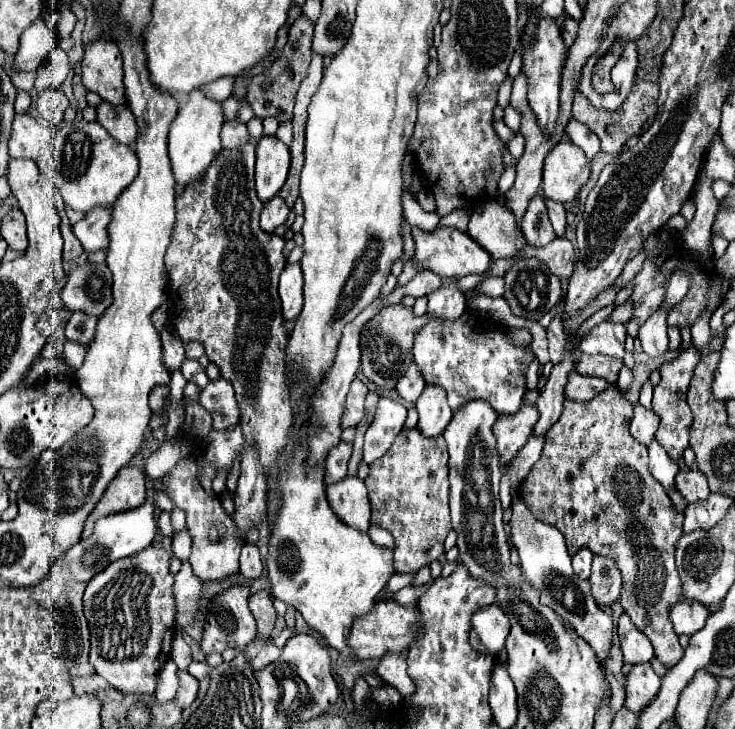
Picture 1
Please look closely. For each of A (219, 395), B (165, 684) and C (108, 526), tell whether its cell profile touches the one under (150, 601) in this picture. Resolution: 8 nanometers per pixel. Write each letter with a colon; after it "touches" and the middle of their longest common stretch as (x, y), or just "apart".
A: apart
B: touches (158, 675)
C: touches (120, 559)

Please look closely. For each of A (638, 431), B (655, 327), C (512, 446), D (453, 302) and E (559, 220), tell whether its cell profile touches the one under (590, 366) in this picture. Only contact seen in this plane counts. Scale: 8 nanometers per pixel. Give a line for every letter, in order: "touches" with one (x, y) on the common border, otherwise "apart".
A: apart
B: apart
C: apart
D: apart
E: apart

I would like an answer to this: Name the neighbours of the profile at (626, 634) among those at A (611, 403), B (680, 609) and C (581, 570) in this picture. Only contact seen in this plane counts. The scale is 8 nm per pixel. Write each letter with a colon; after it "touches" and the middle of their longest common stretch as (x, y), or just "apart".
A: touches (642, 632)
B: apart
C: apart

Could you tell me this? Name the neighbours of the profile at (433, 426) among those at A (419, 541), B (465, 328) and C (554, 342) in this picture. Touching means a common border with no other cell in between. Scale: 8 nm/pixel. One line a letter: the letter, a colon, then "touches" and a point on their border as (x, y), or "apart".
A: touches (426, 435)
B: touches (446, 395)
C: apart

